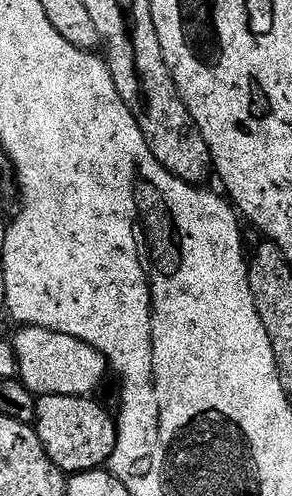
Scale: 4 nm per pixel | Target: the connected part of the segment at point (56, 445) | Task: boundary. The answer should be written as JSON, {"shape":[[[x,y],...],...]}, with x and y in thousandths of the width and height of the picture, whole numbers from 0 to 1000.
{"shape":[[[164,798],[127,804],[130,821],[113,857],[137,879],[151,911],[236,960],[284,956],[305,948],[346,948],[366,938],[397,903],[404,855],[394,837],[356,825],[318,800],[298,798]]]}

